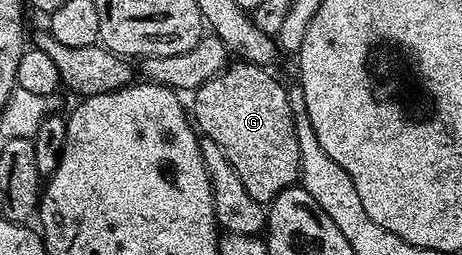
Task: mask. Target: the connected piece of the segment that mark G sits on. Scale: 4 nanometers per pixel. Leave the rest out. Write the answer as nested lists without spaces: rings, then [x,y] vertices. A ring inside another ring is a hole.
[[[244,61],[234,62],[232,65],[226,66],[220,75],[215,75],[208,79],[207,82],[200,87],[199,90],[192,92],[193,111],[191,107],[191,119],[195,124],[196,130],[202,136],[211,141],[215,141],[215,145],[219,145],[219,149],[223,149],[223,157],[227,157],[227,161],[231,165],[231,169],[235,169],[235,173],[239,173],[239,181],[243,181],[243,189],[247,189],[247,193],[251,193],[251,197],[255,201],[259,201],[262,205],[272,203],[274,197],[283,189],[294,186],[298,182],[301,173],[301,158],[299,157],[299,141],[295,133],[295,121],[291,117],[291,105],[289,104],[289,93],[286,84],[281,84],[273,75],[268,75],[264,66],[256,63],[247,63]]]

